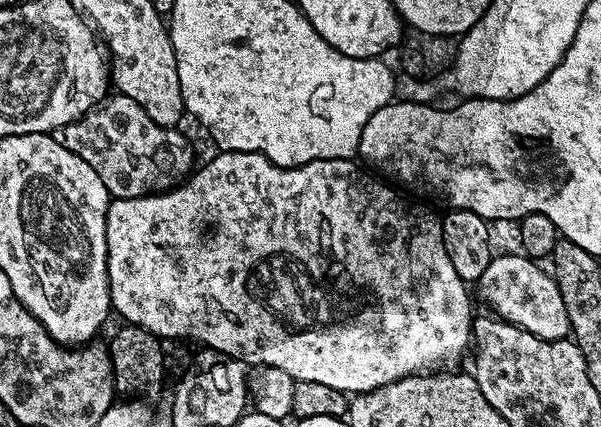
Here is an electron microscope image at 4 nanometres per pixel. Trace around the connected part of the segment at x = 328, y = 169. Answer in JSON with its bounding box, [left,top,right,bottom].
[107,151,475,394]

